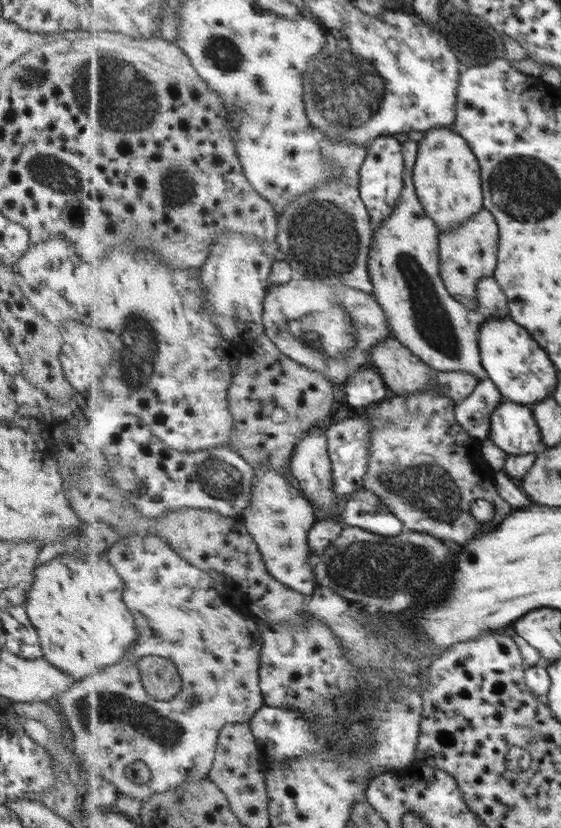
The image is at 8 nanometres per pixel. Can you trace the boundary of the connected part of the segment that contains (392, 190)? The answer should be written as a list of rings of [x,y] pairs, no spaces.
[[[383,135],[375,139],[368,146],[368,158],[365,159],[361,169],[360,195],[371,215],[374,228],[383,227],[385,220],[392,218],[396,211],[398,200],[404,190],[404,163],[403,143],[393,135]]]

